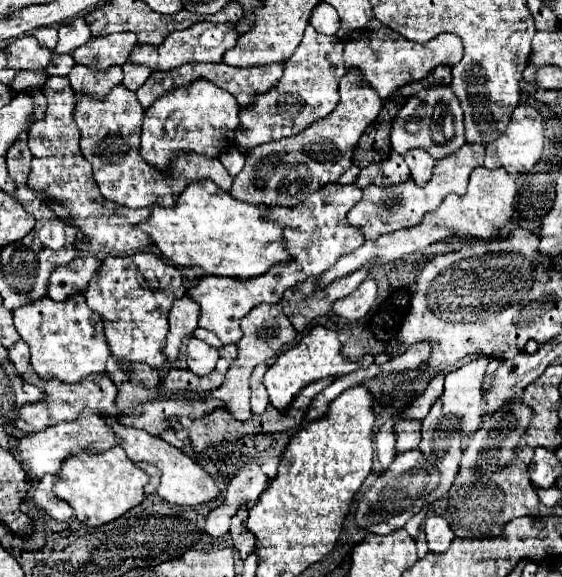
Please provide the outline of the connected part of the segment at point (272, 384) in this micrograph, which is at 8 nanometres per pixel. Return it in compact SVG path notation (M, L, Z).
M316 325L312 327L302 339L300 343L292 345L286 353L282 353L274 365L268 367L268 371L264 373L264 387L270 395L270 403L276 407L276 409L286 409L290 405L290 401L298 395L298 391L322 377L330 377L330 375L346 375L354 369L366 369L374 357L372 355L366 355L366 359L362 359L362 363L350 363L348 359L342 359L340 355L340 339L336 335L336 331L330 331L322 325Z

